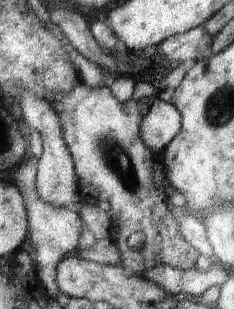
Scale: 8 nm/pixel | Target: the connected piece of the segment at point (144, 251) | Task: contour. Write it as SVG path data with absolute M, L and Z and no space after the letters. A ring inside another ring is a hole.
M82 78L67 94L53 91L46 100L60 118L62 135L74 162L78 189L83 190L83 200L87 200L87 190L90 190L95 200L106 200L111 204L110 216L115 214L119 218L112 241L122 254L120 266L125 274L141 276L155 265L169 265L184 271L195 269L200 254L181 236L163 186L153 182L152 165L158 157L138 133L153 100L131 98L119 102L109 87L92 88ZM133 232L145 234L145 244L137 250L127 245L127 238Z

